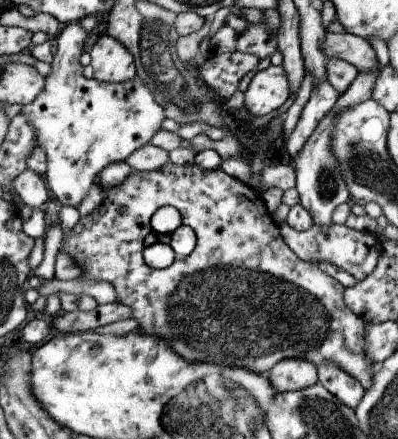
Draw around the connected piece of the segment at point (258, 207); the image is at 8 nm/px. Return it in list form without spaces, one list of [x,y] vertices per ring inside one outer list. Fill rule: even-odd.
[[[168,160],[161,169],[155,169],[155,171],[132,170],[129,177],[119,186],[111,189],[102,188],[103,195],[105,195],[103,203],[91,215],[79,219],[77,225],[63,237],[59,251],[69,253],[75,259],[75,263],[83,269],[83,275],[77,277],[77,279],[81,279],[81,281],[95,279],[95,281],[111,283],[117,295],[116,302],[131,309],[131,319],[135,319],[139,323],[139,329],[145,335],[159,335],[159,339],[163,339],[163,343],[167,343],[179,355],[179,359],[185,359],[185,363],[193,361],[193,363],[215,363],[227,365],[227,367],[235,365],[235,367],[243,367],[247,371],[253,371],[257,375],[265,376],[281,359],[305,359],[305,361],[316,365],[316,367],[319,367],[321,363],[329,362],[335,363],[341,371],[345,371],[350,377],[357,379],[363,385],[363,390],[371,387],[371,381],[373,381],[373,375],[375,375],[378,365],[371,363],[369,359],[365,359],[365,343],[363,343],[365,341],[365,324],[347,307],[347,303],[343,299],[346,288],[341,285],[338,276],[329,276],[312,262],[299,259],[291,250],[291,247],[283,240],[280,227],[273,221],[274,215],[268,213],[262,195],[253,187],[242,183],[235,177],[230,177],[220,167],[208,170],[199,167],[195,163],[181,166]],[[165,206],[175,207],[179,211],[181,221],[190,225],[195,232],[197,246],[188,257],[178,257],[170,267],[155,270],[148,267],[144,261],[145,237],[153,232],[151,217],[153,217],[157,209]]]

